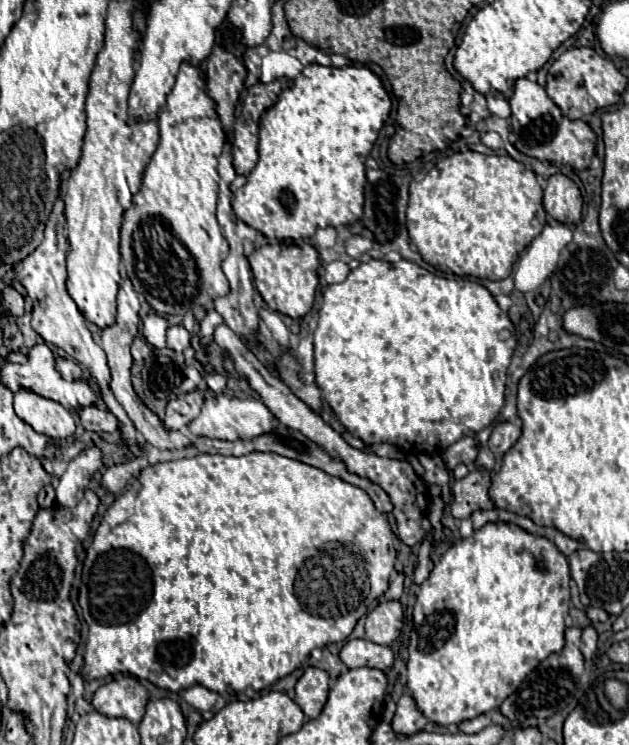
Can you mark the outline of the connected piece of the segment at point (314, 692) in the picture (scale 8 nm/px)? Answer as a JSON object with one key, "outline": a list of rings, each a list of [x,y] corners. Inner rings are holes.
{"outline":[[[307,668],[295,684],[295,694],[295,702],[305,712],[305,716],[311,720],[317,718],[327,702],[329,674],[319,668]]]}

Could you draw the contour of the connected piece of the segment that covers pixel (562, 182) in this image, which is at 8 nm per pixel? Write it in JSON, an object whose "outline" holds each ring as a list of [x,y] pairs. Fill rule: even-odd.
{"outline":[[[561,172],[553,174],[547,180],[547,186],[543,192],[543,206],[549,216],[553,216],[563,224],[571,226],[581,222],[583,198],[581,198],[579,186]]]}

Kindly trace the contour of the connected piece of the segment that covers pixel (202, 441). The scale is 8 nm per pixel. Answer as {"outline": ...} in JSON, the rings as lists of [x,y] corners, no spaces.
{"outline":[[[279,424],[277,428],[273,428],[271,432],[267,434],[261,434],[257,438],[251,438],[251,440],[235,440],[235,442],[225,442],[225,440],[211,440],[211,438],[197,438],[193,442],[193,450],[195,452],[207,452],[207,454],[223,454],[223,456],[243,456],[243,454],[249,454],[249,452],[275,452],[275,454],[281,454],[281,456],[287,456],[287,458],[293,458],[293,460],[299,460],[303,464],[309,464],[309,466],[315,466],[315,468],[321,468],[323,472],[331,474],[331,476],[337,476],[353,486],[359,486],[363,488],[369,498],[375,502],[375,506],[381,510],[381,512],[391,512],[391,502],[389,502],[389,496],[385,494],[385,490],[381,486],[377,486],[375,482],[367,480],[367,478],[361,478],[357,474],[351,474],[345,466],[343,460],[335,460],[325,448],[321,448],[319,444],[315,444],[313,440],[309,440],[307,436],[303,436],[301,432],[295,432],[283,424]]]}

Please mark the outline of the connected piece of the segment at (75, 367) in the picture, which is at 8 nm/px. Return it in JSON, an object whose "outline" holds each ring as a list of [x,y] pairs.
{"outline":[[[57,358],[57,368],[59,368],[59,372],[61,372],[61,376],[65,378],[65,380],[83,380],[83,370],[79,368],[79,364],[77,362],[73,362],[73,360],[65,360],[65,358]]]}

